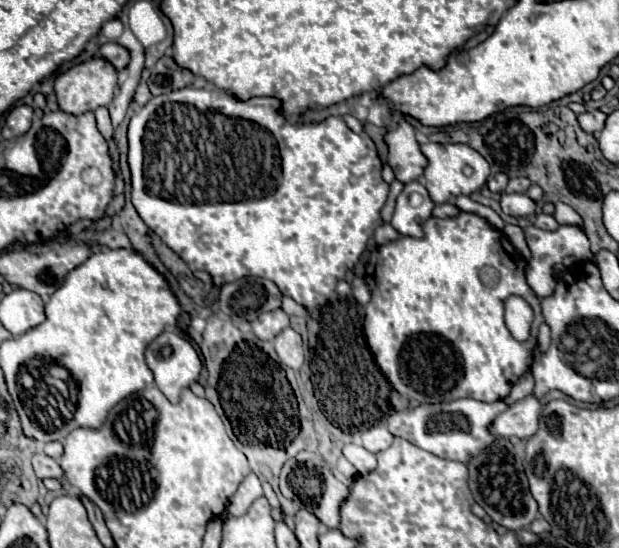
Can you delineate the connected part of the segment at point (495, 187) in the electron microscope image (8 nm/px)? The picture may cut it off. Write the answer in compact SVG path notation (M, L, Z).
M498 172L496 176L488 178L488 188L490 188L490 192L504 192L506 184L508 184L508 176L506 176L504 172Z

